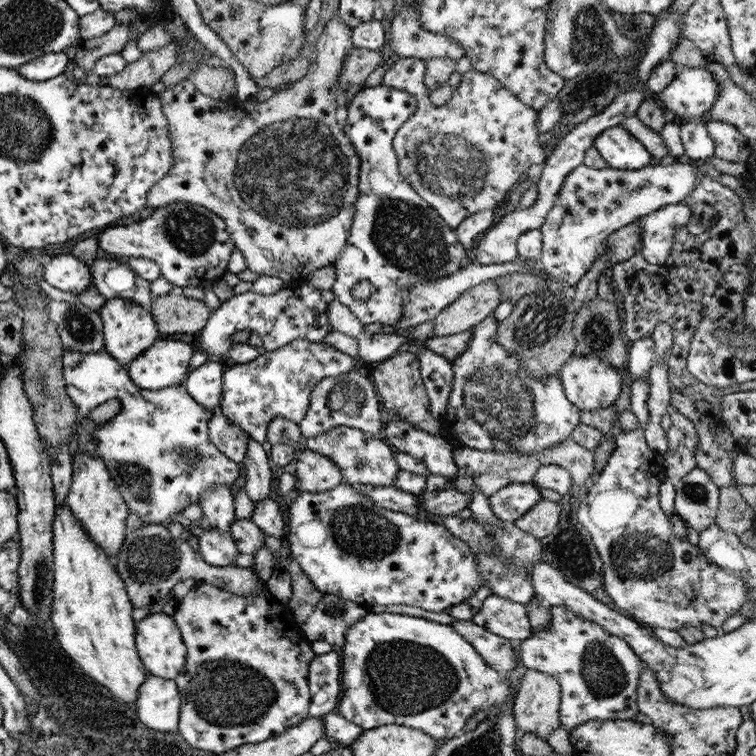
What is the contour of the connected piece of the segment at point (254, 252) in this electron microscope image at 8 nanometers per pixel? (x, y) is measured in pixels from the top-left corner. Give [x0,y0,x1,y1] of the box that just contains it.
[115,14,359,285]

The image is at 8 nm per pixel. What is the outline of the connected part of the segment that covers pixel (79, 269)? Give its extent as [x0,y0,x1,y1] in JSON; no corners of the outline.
[42,254,92,295]

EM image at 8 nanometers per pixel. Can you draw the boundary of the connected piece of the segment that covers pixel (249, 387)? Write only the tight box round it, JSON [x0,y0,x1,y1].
[220,338,359,444]

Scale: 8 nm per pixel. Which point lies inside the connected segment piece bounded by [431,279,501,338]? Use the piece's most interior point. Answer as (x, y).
(477, 303)

